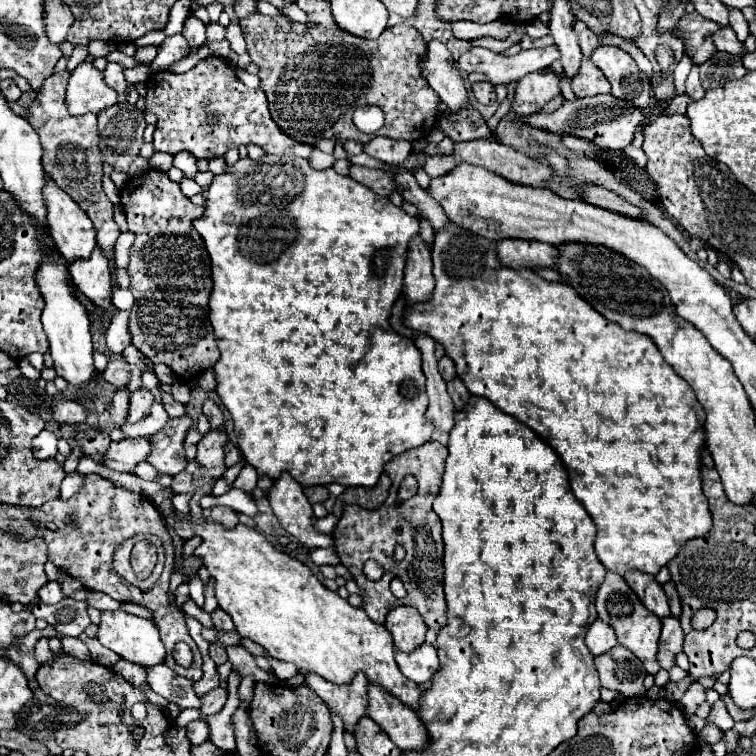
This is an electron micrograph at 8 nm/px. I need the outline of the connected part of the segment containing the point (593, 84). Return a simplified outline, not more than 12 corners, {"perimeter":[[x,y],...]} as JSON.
{"perimeter":[[589,58],[571,80],[579,98],[609,94],[609,80]]}

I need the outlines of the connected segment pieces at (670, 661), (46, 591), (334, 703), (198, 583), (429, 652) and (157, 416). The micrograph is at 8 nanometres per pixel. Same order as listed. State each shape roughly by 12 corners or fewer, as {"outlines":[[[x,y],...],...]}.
{"outlines":[[[663,618],[657,662],[671,670],[683,650],[677,618]],[[47,582],[39,592],[45,604],[57,604],[63,598],[59,582]],[[317,674],[305,684],[323,698],[327,708],[343,720],[343,730],[367,716],[365,676],[357,674],[349,688],[329,684]],[[191,574],[187,584],[193,598],[203,606],[203,580]],[[427,642],[411,654],[395,652],[401,672],[425,684],[439,670],[437,648]],[[155,400],[151,414],[137,424],[123,424],[125,436],[155,434],[169,422],[163,402]]]}

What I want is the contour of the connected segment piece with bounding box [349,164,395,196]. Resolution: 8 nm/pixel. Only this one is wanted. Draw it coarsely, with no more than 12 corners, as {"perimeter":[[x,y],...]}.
{"perimeter":[[351,164],[349,176],[379,196],[395,190],[381,170]]}

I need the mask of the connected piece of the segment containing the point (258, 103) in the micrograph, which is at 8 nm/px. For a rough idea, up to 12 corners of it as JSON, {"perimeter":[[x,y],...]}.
{"perimeter":[[225,58],[153,72],[159,152],[217,158],[257,144],[309,158],[261,88]]}

